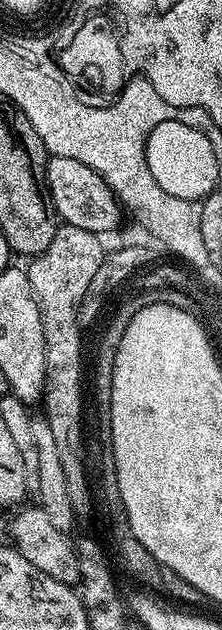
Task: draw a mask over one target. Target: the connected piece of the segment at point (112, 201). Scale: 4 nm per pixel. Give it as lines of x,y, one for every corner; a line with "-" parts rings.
50,156
45,169
47,178
47,197
55,206
56,216
66,226
94,231
96,233
111,233
119,223
121,204
115,198
111,186
100,177
89,165
81,165
81,161
73,161
73,157

